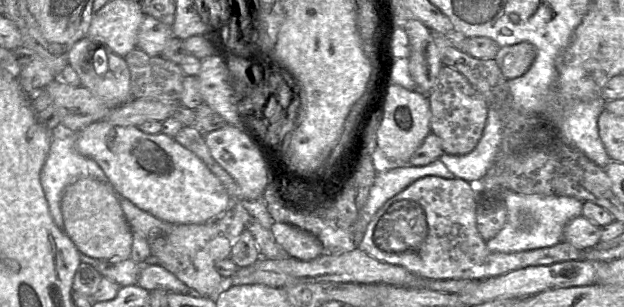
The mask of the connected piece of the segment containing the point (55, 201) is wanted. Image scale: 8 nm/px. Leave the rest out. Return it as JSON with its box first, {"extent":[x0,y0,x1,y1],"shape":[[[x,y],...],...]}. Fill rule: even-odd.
{"extent":[40,126,106,231],"shape":[[[64,126],[52,130],[52,140],[48,156],[41,169],[40,184],[48,204],[50,216],[59,229],[64,231],[61,212],[61,197],[66,187],[81,178],[105,181],[106,176],[101,167],[91,158],[81,155],[76,149],[77,133]]]}

